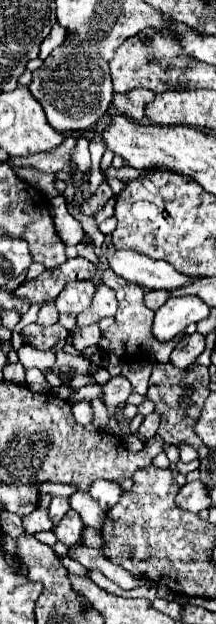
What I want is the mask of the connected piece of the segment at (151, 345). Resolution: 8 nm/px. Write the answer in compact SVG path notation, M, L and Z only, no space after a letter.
M110 267L102 273L102 281L104 285L108 285L110 289L114 289L116 293L116 299L118 299L118 311L114 315L114 325L110 325L106 331L102 331L102 339L100 339L100 347L104 351L114 351L122 361L126 359L136 359L140 355L144 355L146 351L154 351L156 353L156 359L162 361L162 363L168 363L170 361L170 353L174 351L176 343L160 343L154 339L152 335L152 319L154 319L154 313L146 307L144 303L144 289L136 283L130 283L122 277L118 277Z

